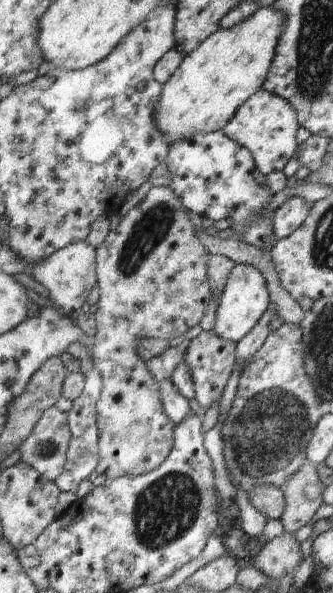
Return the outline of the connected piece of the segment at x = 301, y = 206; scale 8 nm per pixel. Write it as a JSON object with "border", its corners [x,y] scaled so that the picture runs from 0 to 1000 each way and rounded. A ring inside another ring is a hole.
{"border":[[[877,331],[850,341],[820,358],[820,383],[826,396],[838,403],[871,398],[898,381],[907,381],[913,371],[931,358],[931,346],[904,332]]]}

